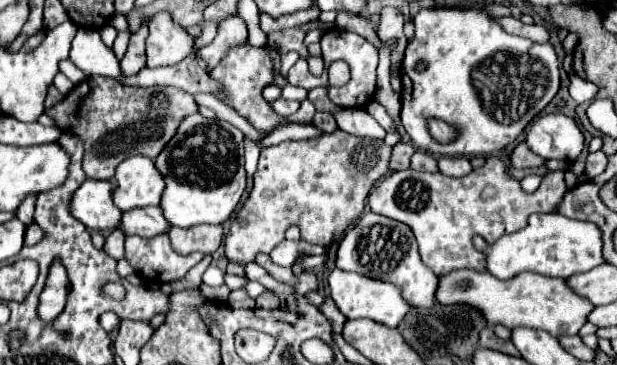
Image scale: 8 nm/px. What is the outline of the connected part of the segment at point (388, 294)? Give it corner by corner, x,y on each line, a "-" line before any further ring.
334,269
328,275
328,285
330,285
330,297
334,299
336,307
346,315
346,319
372,319
376,323
382,323
386,327
396,327
400,319
408,313
408,303
404,303
400,289
392,283
368,279
358,273
348,273

